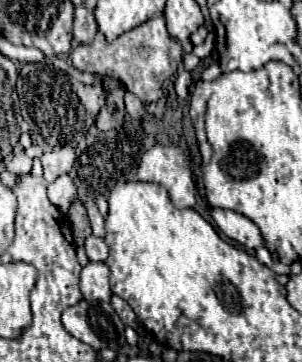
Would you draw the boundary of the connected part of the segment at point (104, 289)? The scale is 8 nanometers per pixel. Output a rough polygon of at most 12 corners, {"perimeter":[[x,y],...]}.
{"perimeter":[[106,263],[82,269],[80,291],[86,301],[110,301]]}

